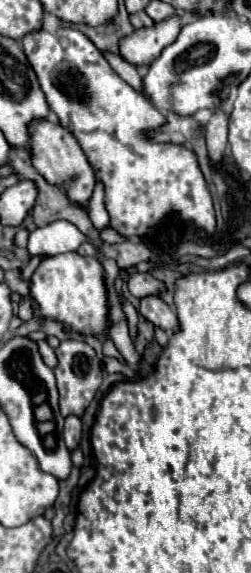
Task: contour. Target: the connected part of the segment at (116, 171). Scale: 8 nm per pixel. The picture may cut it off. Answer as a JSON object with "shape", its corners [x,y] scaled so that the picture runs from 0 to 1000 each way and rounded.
{"shape":[[[135,52],[88,66],[88,84],[199,192],[255,223],[287,227],[382,311],[414,318],[438,394],[462,394],[502,415],[566,415],[653,373],[701,370],[733,387],[773,387],[821,412],[853,412],[853,356],[773,265],[709,251],[598,251],[582,244],[574,230],[653,216],[653,199],[454,126],[319,52]]]}

